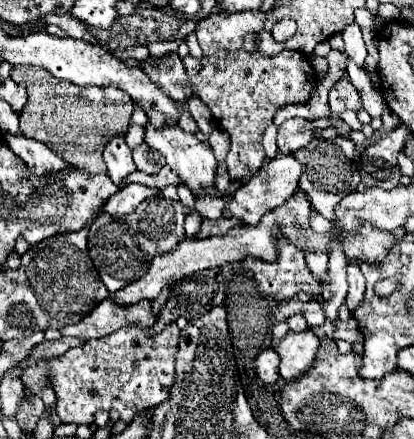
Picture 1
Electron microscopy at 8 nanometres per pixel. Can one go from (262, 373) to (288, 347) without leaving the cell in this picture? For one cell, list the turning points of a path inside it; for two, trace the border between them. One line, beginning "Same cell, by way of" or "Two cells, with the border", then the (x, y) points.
Two cells, with the border (274, 346), (276, 351), (278, 352), (278, 355), (280, 356), (280, 379)

